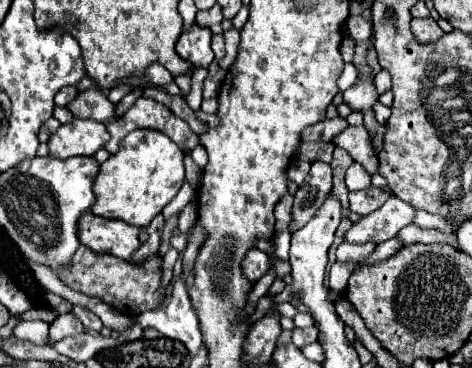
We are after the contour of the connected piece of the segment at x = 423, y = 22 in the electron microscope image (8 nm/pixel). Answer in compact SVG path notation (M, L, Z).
M428 17L428 19L414 19L414 35L420 43L430 43L440 39L444 31L438 27L438 23L432 17Z

